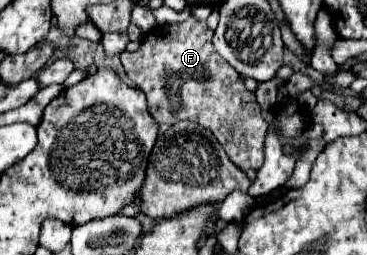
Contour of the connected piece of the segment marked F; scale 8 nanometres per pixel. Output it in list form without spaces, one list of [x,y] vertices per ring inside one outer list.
[[[188,17],[182,23],[168,23],[152,29],[140,41],[138,51],[122,53],[122,67],[132,85],[140,87],[148,99],[148,111],[160,125],[172,125],[176,121],[194,121],[210,129],[218,143],[224,147],[228,157],[242,171],[260,169],[264,163],[264,139],[268,133],[268,123],[260,115],[260,105],[256,103],[254,93],[244,87],[244,81],[212,47],[212,29],[206,21]]]

